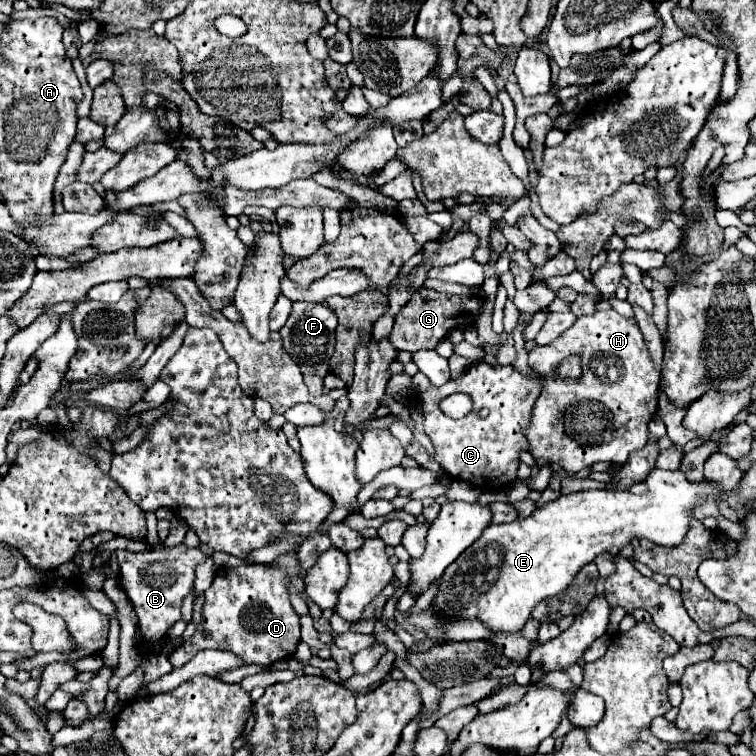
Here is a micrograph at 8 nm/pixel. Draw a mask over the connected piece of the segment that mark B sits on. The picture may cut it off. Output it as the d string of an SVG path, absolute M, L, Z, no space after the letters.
M165 547L163 551L145 551L145 553L131 553L131 551L115 551L121 567L121 587L125 589L129 601L135 607L139 617L139 625L143 631L145 641L159 641L165 637L167 629L181 619L181 603L193 591L195 569L197 565L205 563L209 555L205 555L199 547Z

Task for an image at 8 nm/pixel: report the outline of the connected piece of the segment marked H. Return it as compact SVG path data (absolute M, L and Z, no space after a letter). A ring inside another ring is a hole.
M611 309L603 313L583 315L575 321L571 329L561 333L549 345L537 345L529 353L529 365L543 377L543 391L533 407L531 425L527 427L531 455L537 459L537 465L557 463L565 471L577 473L579 469L591 467L597 461L625 463L631 451L645 447L649 437L647 423L657 411L661 373L651 359L651 353L635 319L627 319ZM571 355L579 355L579 379L557 375L561 361ZM581 399L601 401L613 411L617 433L611 443L583 451L581 445L575 445L575 441L565 439L563 413L571 403L577 403Z

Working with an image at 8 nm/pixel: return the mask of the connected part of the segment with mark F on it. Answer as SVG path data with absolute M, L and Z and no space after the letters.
M303 301L293 303L293 311L279 333L287 353L291 353L291 357L295 357L295 361L299 363L301 373L313 373L321 377L329 373L327 361L331 359L335 347L335 327L337 327L337 315L325 303L315 303L315 305Z

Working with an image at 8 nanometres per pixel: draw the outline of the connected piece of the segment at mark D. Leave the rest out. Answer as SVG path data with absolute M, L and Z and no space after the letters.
M297 549L277 557L273 563L217 571L211 587L205 591L203 623L197 627L193 637L169 655L171 665L181 667L203 649L233 651L243 659L243 663L257 663L265 667L291 657L301 639L299 615L291 607L287 587L293 583L293 577L303 577Z

